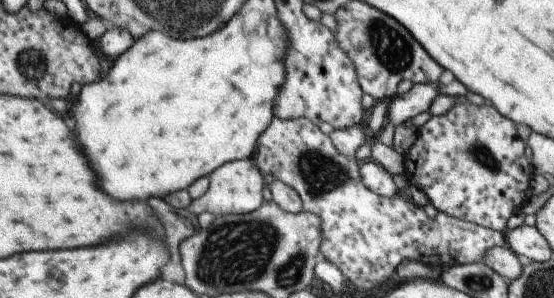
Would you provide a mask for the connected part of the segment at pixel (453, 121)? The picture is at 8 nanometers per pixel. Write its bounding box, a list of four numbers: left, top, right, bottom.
[403,103,531,233]

